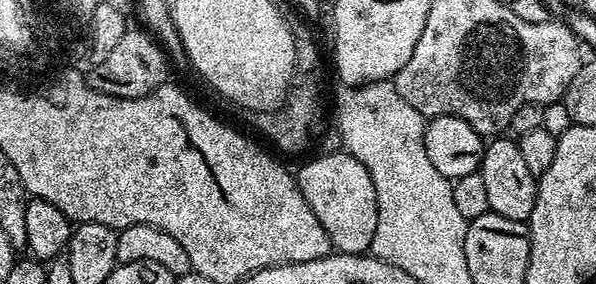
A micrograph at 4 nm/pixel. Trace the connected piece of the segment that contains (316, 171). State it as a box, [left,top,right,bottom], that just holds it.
[296,151,378,254]

